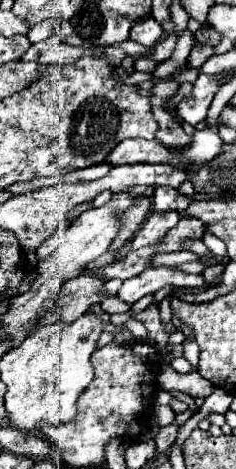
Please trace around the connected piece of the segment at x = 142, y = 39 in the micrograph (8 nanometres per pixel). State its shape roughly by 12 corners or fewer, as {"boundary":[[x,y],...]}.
{"boundary":[[155,18],[133,26],[129,40],[149,48],[163,36]]}

